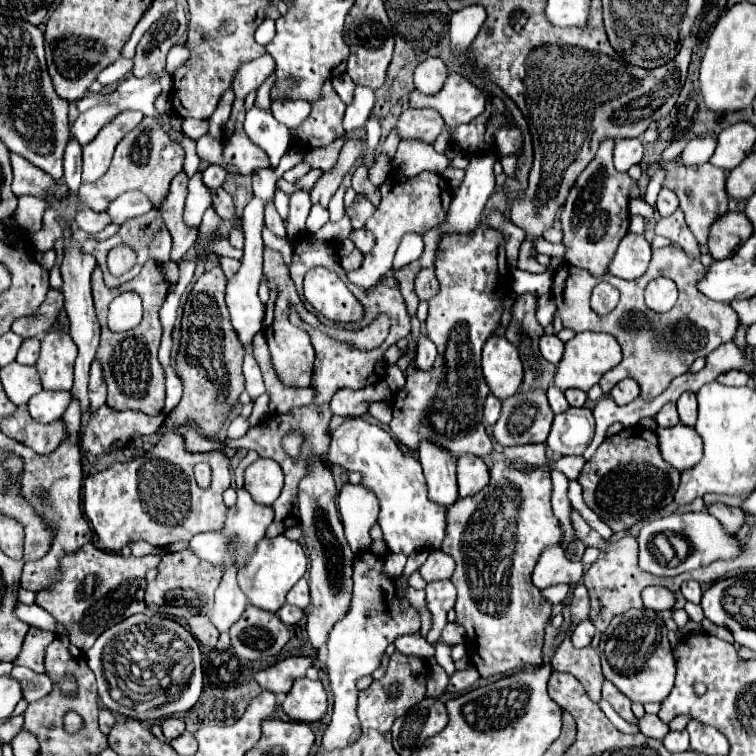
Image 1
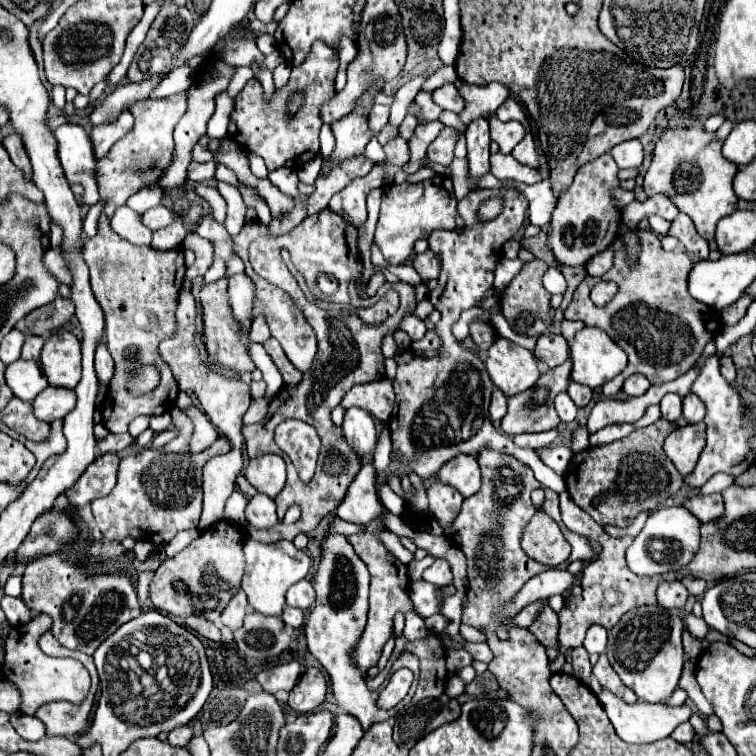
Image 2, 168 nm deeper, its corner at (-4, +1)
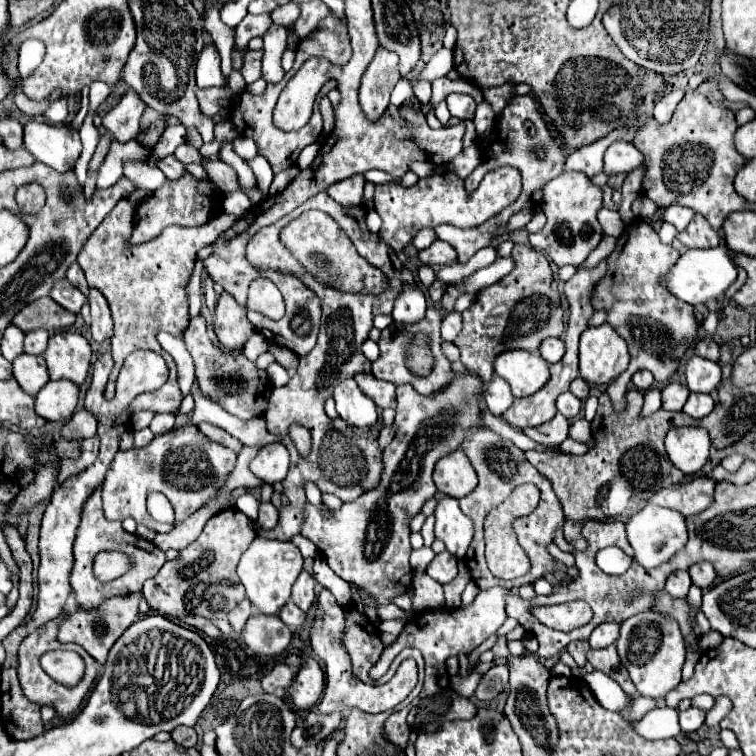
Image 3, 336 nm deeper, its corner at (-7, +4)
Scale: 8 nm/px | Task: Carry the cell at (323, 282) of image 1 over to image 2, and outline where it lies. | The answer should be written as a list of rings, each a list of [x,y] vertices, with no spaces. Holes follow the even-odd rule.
[[[321,272],[321,274],[317,276],[317,288],[319,288],[325,296],[333,296],[333,294],[335,294],[335,290],[339,288],[339,282],[337,282],[331,274]]]

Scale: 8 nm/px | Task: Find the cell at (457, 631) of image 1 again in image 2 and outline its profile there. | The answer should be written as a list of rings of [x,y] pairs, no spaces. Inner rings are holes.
[[[461,624],[459,634],[461,634],[463,640],[467,640],[467,642],[483,642],[483,634],[479,634],[479,630],[475,630],[473,626],[465,626],[465,624]]]

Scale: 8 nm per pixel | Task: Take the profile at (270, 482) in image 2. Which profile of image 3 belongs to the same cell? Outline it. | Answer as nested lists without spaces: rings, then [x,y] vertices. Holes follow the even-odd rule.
[[[270,443],[264,445],[260,453],[252,459],[250,471],[264,483],[274,485],[286,477],[288,465],[290,465],[290,455],[286,447],[282,443]]]

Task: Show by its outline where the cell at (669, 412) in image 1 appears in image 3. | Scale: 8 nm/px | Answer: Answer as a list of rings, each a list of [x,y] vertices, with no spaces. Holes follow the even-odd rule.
[[[668,383],[662,387],[662,407],[666,411],[682,411],[688,399],[688,387],[682,383]]]

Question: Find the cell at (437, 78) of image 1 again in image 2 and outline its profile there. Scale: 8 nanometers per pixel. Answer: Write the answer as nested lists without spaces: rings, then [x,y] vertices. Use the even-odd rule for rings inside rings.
[[[447,82],[447,84],[439,86],[439,88],[435,88],[431,94],[433,94],[433,102],[439,104],[443,110],[459,112],[463,108],[463,100],[459,98],[459,92],[457,92],[453,82]]]

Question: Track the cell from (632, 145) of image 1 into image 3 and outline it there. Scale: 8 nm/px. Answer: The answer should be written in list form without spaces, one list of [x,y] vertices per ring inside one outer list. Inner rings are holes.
[[[616,141],[606,149],[604,173],[606,175],[628,175],[642,163],[642,153],[628,141]]]

